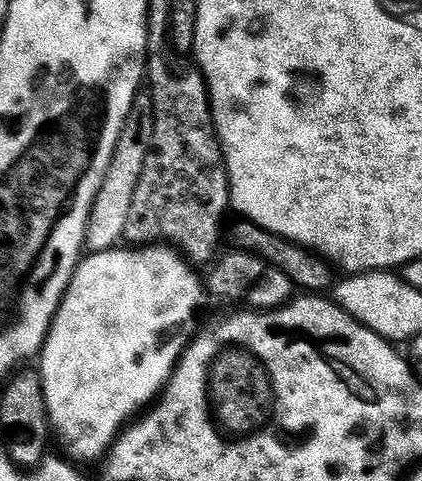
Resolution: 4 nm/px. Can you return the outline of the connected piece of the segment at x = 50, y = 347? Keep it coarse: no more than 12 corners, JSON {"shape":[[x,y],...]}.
{"shape":[[166,243],[91,252],[41,350],[49,422],[107,456],[208,293]]}

